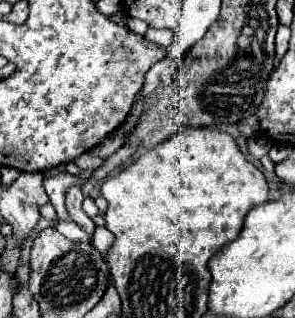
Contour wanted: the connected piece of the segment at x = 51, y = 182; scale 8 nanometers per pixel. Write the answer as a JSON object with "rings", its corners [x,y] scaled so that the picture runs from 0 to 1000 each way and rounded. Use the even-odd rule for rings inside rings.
{"rings":[[[166,535],[146,541],[146,579],[149,591],[156,591],[156,604],[163,604],[163,616],[169,616],[169,635],[176,635],[176,648],[190,654],[190,667],[197,667],[197,686],[203,686],[203,692],[217,692],[217,698],[244,698],[244,686],[237,686],[237,679],[231,679],[231,667],[224,667],[224,642],[217,642],[224,591],[231,591],[237,579],[288,579],[305,560],[275,563],[258,553],[237,553],[237,547],[156,553],[163,541]]]}

